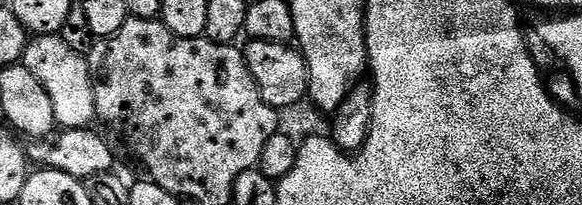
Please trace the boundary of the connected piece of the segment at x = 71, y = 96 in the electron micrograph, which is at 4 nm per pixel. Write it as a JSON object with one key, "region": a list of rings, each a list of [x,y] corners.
{"region":[[[35,35],[27,43],[26,52],[22,55],[20,64],[37,78],[40,86],[44,86],[48,98],[52,98],[55,121],[63,129],[85,128],[95,123],[98,111],[89,59],[83,53],[72,50],[72,46],[64,42],[62,35]]]}

